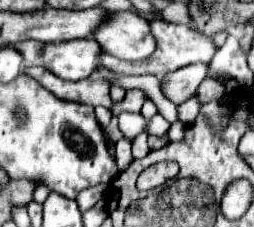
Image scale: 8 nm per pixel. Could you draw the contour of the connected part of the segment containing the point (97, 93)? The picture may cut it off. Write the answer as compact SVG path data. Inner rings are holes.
M32 66L32 68L24 68L22 70L26 76L34 78L36 82L40 82L46 90L54 92L58 98L64 100L72 100L72 102L88 102L92 106L102 104L104 108L112 110L112 100L110 100L110 84L106 80L78 80L78 82L68 82L68 80L60 80L52 74L48 74L48 70L42 70L42 66Z

